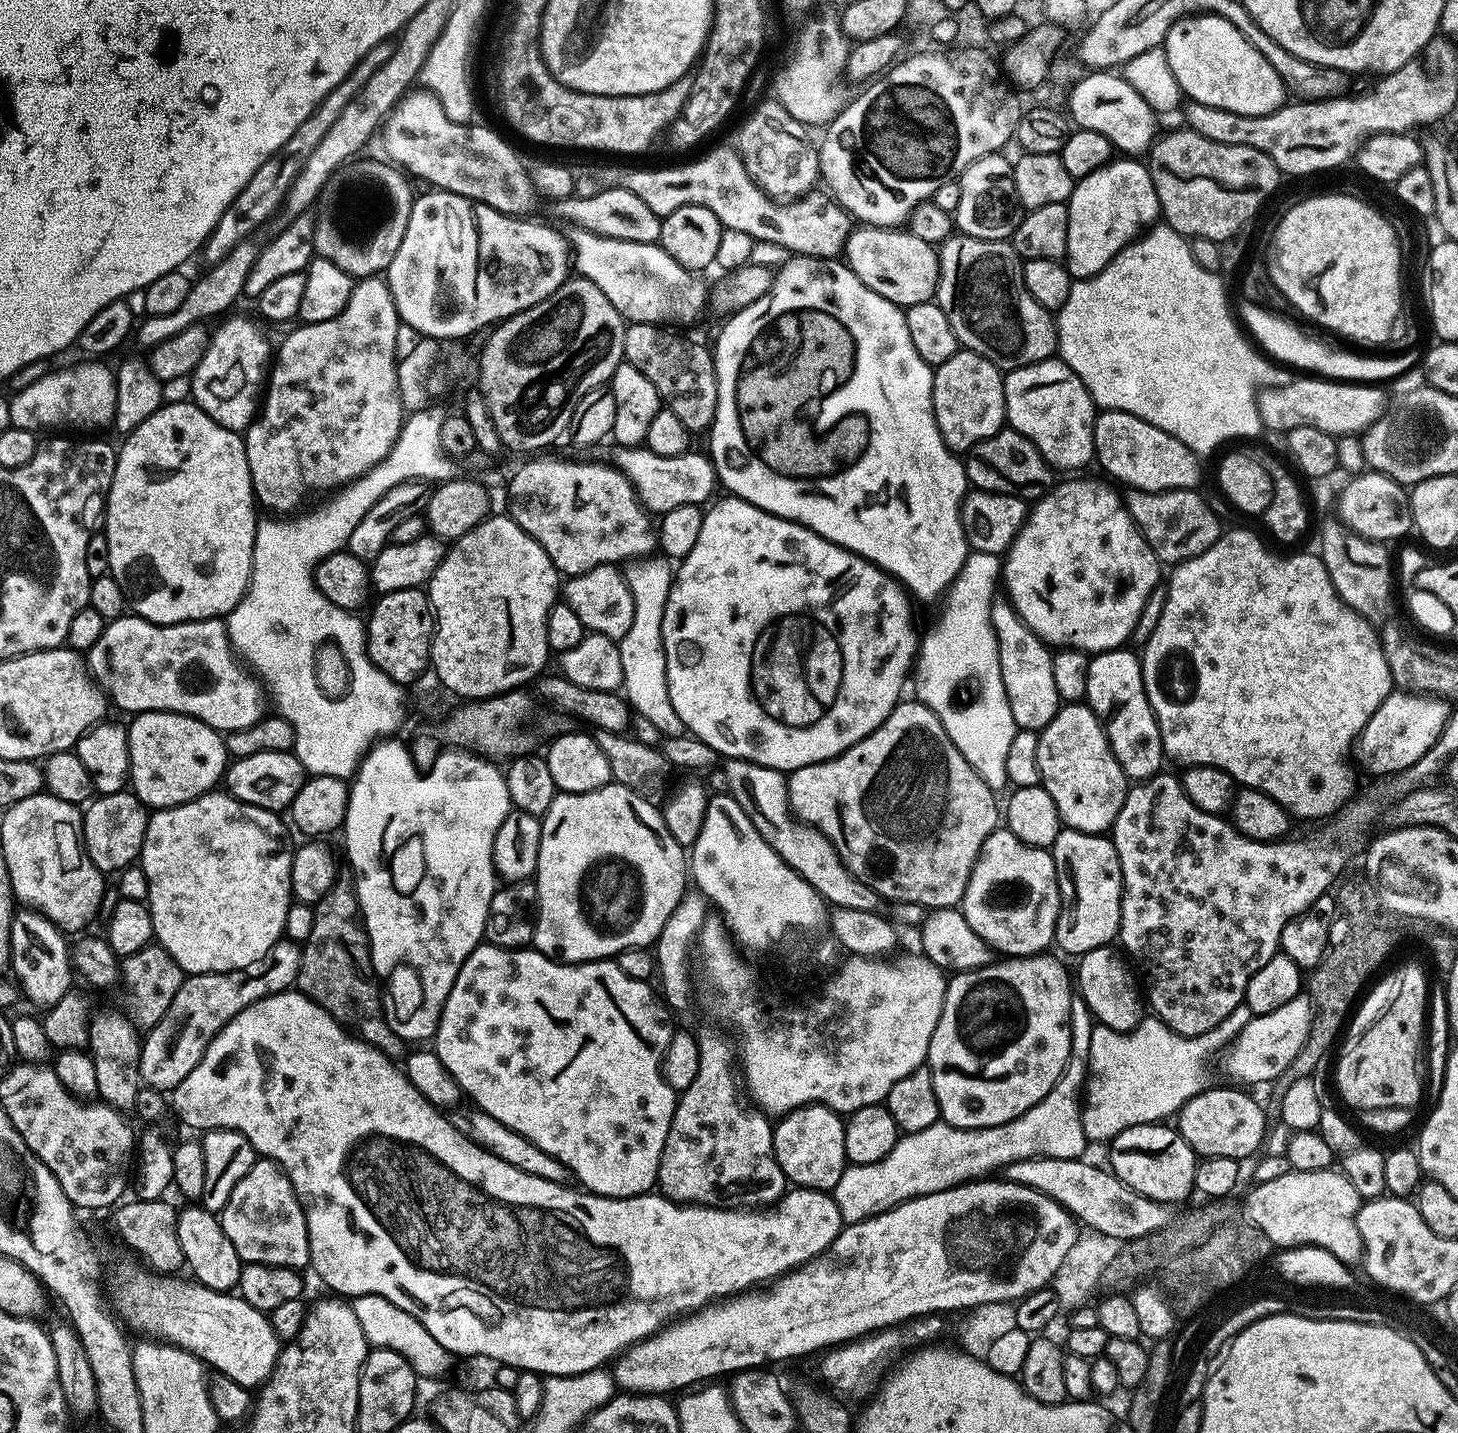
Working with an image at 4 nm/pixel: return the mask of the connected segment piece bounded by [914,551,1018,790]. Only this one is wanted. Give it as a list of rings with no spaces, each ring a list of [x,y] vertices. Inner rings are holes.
[[[969,551],[966,562],[962,566],[962,570],[958,570],[958,574],[954,578],[954,582],[949,586],[948,589],[943,593],[942,601],[944,600],[944,605],[940,608],[940,617],[936,620],[936,625],[929,630],[928,633],[923,633],[922,639],[918,644],[918,651],[916,653],[916,663],[914,665],[914,684],[916,680],[916,692],[914,692],[915,699],[919,700],[920,703],[925,704],[929,710],[938,718],[938,722],[942,722],[942,726],[946,730],[946,734],[950,738],[950,742],[954,742],[954,746],[958,746],[958,754],[962,754],[962,758],[966,758],[966,762],[970,762],[970,766],[974,766],[974,770],[982,778],[982,782],[986,782],[986,786],[990,786],[993,790],[1000,790],[1000,787],[1005,787],[1008,784],[1008,775],[1006,774],[1006,754],[1010,750],[1010,742],[1014,742],[1014,734],[1018,730],[1016,723],[1014,722],[1014,714],[1010,714],[1010,702],[1006,698],[1006,686],[1002,686],[1002,666],[1000,665],[1000,659],[998,658],[998,638],[994,634],[994,626],[990,622],[990,610],[992,609],[993,600],[997,599],[998,596],[998,585],[1002,580],[1002,560],[1000,556],[995,556],[994,554],[986,554],[985,552],[973,552]]]

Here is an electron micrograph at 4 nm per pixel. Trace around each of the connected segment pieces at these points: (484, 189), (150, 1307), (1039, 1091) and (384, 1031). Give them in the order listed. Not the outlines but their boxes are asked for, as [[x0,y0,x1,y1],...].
[[382,90,534,217],[110,1264,282,1389],[926,954,1074,1128],[295,879,406,1058]]

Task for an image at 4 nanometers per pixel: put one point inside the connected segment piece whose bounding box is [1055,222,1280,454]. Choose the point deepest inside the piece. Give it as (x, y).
(1151, 334)

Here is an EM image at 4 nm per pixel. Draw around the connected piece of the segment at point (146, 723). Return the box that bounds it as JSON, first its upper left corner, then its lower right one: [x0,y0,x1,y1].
[127,712,230,810]

